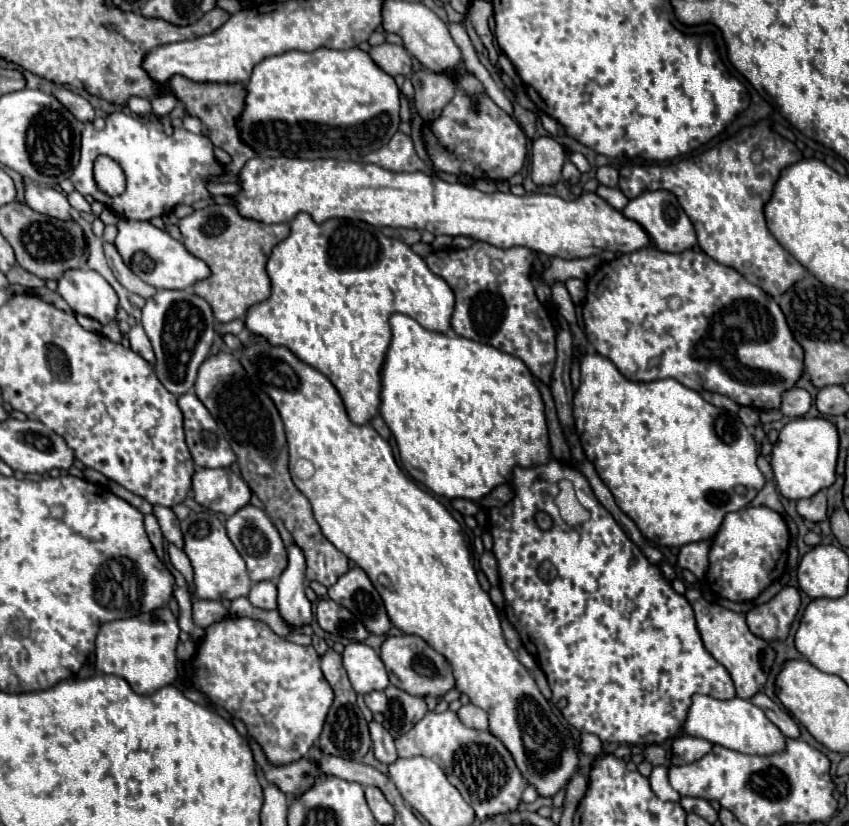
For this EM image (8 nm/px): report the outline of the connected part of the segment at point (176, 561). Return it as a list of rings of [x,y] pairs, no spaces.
[[[169,544],[167,552],[169,552],[169,560],[171,560],[173,568],[177,568],[185,576],[189,586],[191,586],[191,562],[187,560],[187,556],[183,556],[183,550],[177,548],[175,544]]]

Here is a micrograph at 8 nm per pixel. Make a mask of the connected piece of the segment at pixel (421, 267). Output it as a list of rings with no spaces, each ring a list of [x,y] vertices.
[[[301,212],[289,226],[291,234],[273,246],[265,266],[271,280],[271,296],[247,310],[245,326],[251,334],[263,336],[271,346],[289,348],[301,362],[325,374],[343,398],[349,420],[367,424],[379,412],[381,364],[391,342],[389,316],[401,312],[419,320],[427,330],[447,332],[455,296],[447,282],[435,276],[425,260],[407,244],[383,236],[379,228],[367,222],[333,218],[317,224],[309,214]]]

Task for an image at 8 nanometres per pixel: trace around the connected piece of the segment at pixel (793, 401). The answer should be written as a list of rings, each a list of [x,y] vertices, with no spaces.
[[[791,388],[783,392],[783,402],[781,402],[781,412],[789,418],[801,418],[811,406],[811,396],[803,388]]]

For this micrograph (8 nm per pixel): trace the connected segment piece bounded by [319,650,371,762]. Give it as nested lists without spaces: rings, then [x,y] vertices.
[[[329,650],[323,658],[321,658],[321,670],[325,680],[329,682],[333,694],[335,694],[335,702],[331,704],[331,710],[327,714],[323,732],[319,736],[319,748],[321,752],[325,752],[327,756],[339,756],[339,758],[347,758],[347,760],[355,760],[355,762],[363,762],[365,754],[371,750],[371,738],[369,738],[369,728],[367,728],[367,720],[363,718],[359,706],[357,706],[357,694],[351,688],[351,682],[347,678],[347,672],[341,664],[341,654]]]

